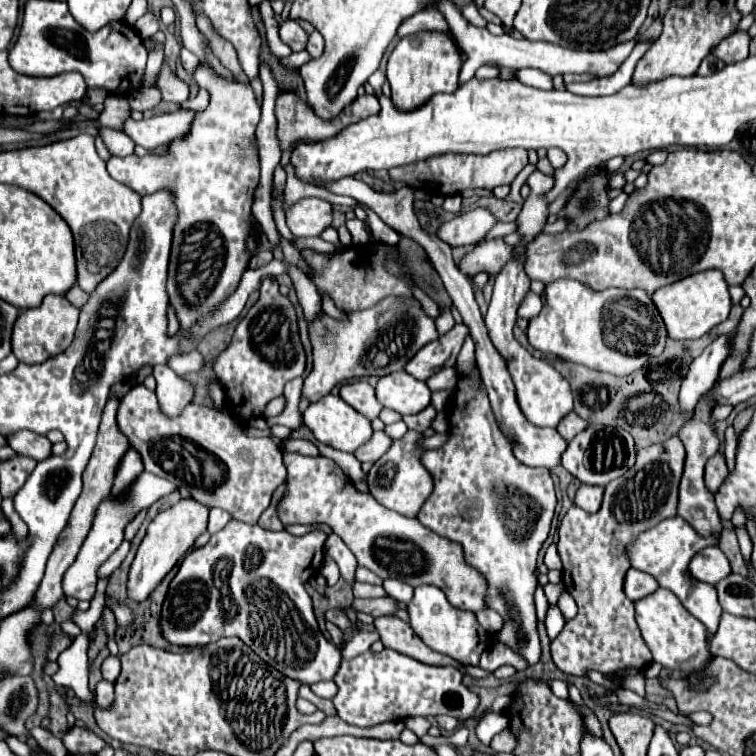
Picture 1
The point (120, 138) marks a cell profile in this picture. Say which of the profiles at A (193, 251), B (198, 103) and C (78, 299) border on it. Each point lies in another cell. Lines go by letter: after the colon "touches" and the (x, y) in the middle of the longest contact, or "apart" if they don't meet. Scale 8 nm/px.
A: touches (123, 155)
B: apart
C: apart

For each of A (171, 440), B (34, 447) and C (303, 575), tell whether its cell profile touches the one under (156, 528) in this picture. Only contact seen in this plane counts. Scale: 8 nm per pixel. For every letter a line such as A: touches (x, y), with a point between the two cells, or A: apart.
A: touches (200, 503)
B: apart
C: touches (186, 554)

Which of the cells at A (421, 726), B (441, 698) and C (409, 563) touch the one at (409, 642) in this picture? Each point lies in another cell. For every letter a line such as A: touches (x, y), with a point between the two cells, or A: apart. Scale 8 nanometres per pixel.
A: apart
B: touches (418, 659)
C: apart

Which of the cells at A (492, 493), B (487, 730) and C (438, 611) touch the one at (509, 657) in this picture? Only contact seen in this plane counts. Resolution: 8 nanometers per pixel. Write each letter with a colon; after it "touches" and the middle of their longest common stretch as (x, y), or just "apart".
A: touches (515, 651)
B: apart
C: touches (483, 651)

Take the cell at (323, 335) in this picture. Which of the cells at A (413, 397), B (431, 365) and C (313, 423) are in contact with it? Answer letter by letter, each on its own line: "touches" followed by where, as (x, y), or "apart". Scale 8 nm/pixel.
A: touches (389, 373)
B: touches (419, 349)
C: touches (321, 398)

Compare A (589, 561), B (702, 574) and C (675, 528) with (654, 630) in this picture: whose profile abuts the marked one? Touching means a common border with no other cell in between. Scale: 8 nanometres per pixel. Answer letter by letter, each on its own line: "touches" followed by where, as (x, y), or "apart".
A: touches (641, 633)
B: apart
C: touches (686, 609)

